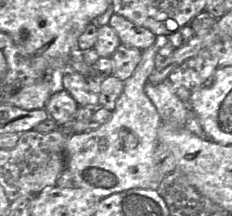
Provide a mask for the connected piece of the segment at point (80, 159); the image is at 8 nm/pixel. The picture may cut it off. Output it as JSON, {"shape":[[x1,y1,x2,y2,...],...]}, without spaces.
{"shape":[[159,43,143,50,142,60,134,74,124,81,123,93,107,123,95,131,68,136,66,165,77,188,88,190,103,199,133,188,157,189,163,180,154,161,155,149,159,145,158,131,163,123,145,92,149,77,157,67,158,53]]}

